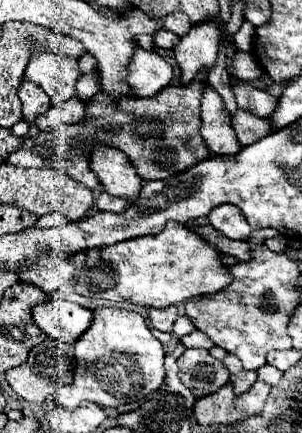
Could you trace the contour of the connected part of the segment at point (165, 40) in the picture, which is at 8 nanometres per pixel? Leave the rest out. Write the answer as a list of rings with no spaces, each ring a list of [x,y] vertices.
[[[161,28],[161,30],[157,30],[157,34],[155,34],[155,46],[159,46],[159,48],[173,48],[175,44],[179,44],[179,36],[175,36],[175,34],[171,34],[169,30],[165,30],[165,28]]]

